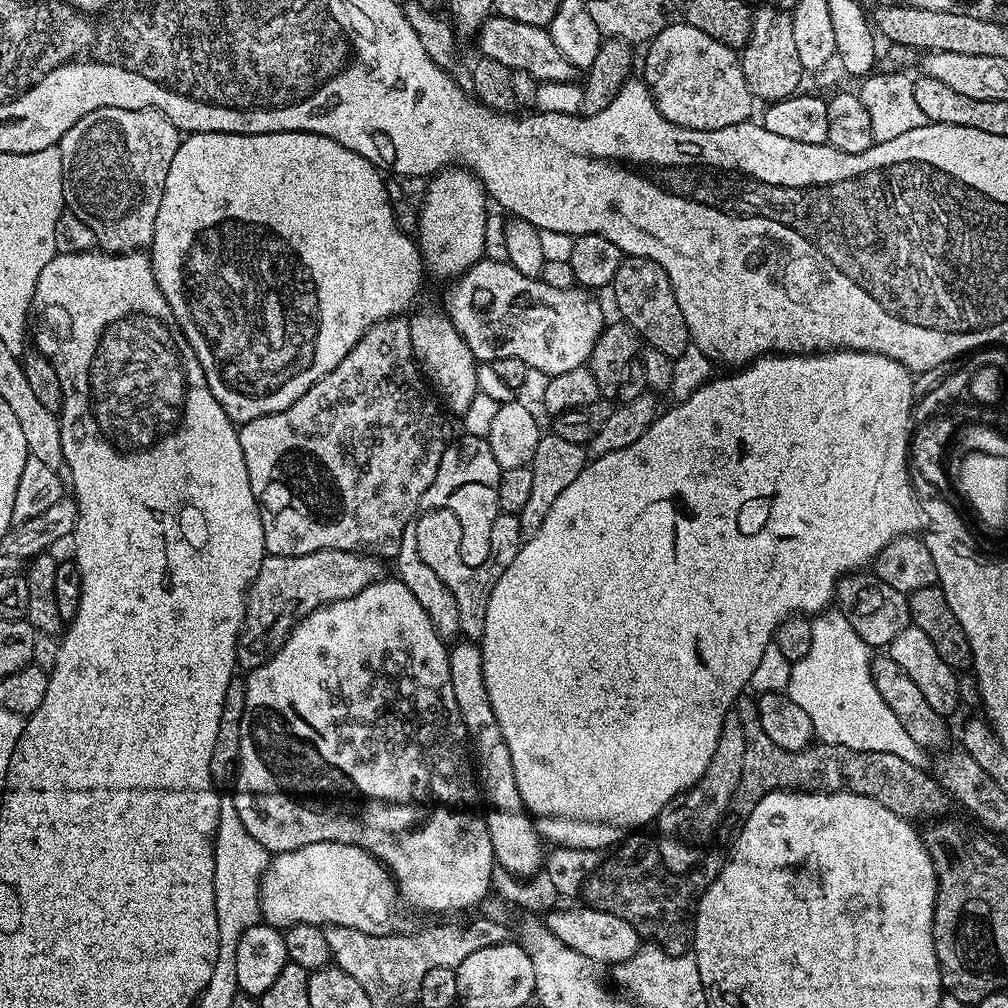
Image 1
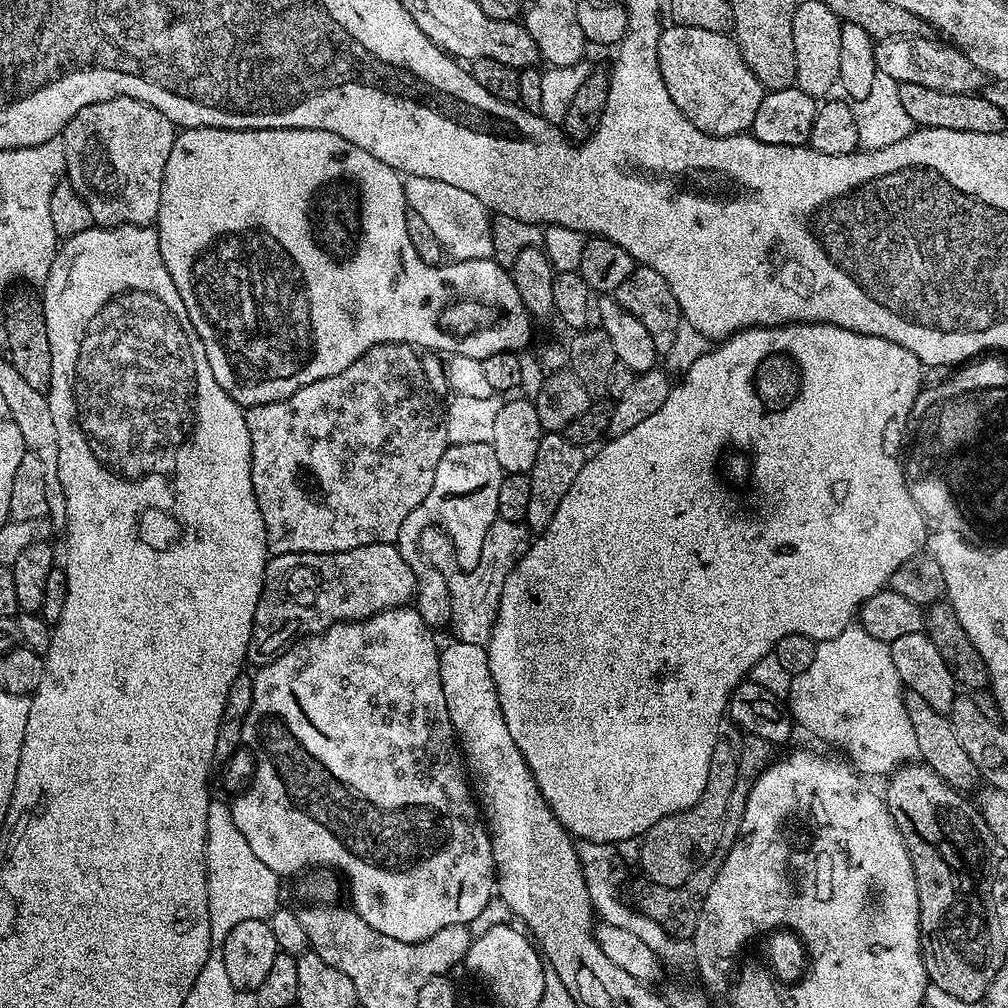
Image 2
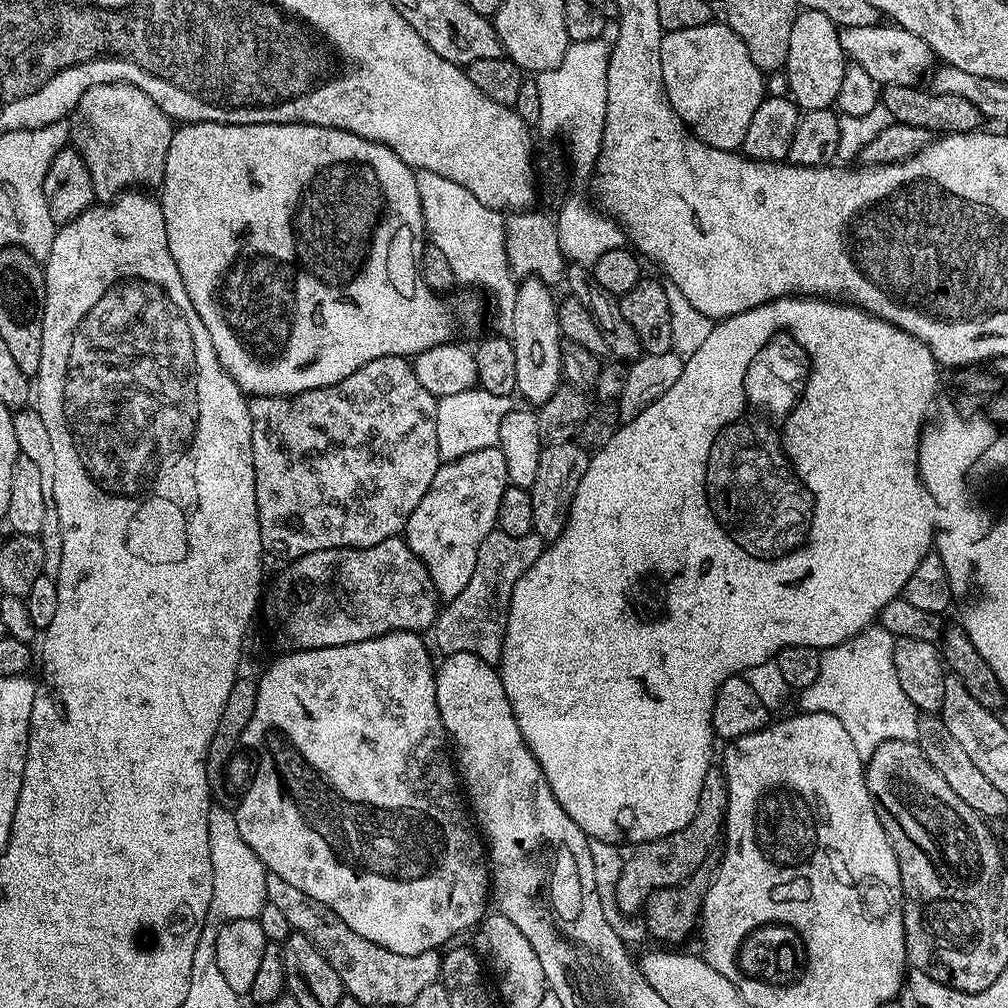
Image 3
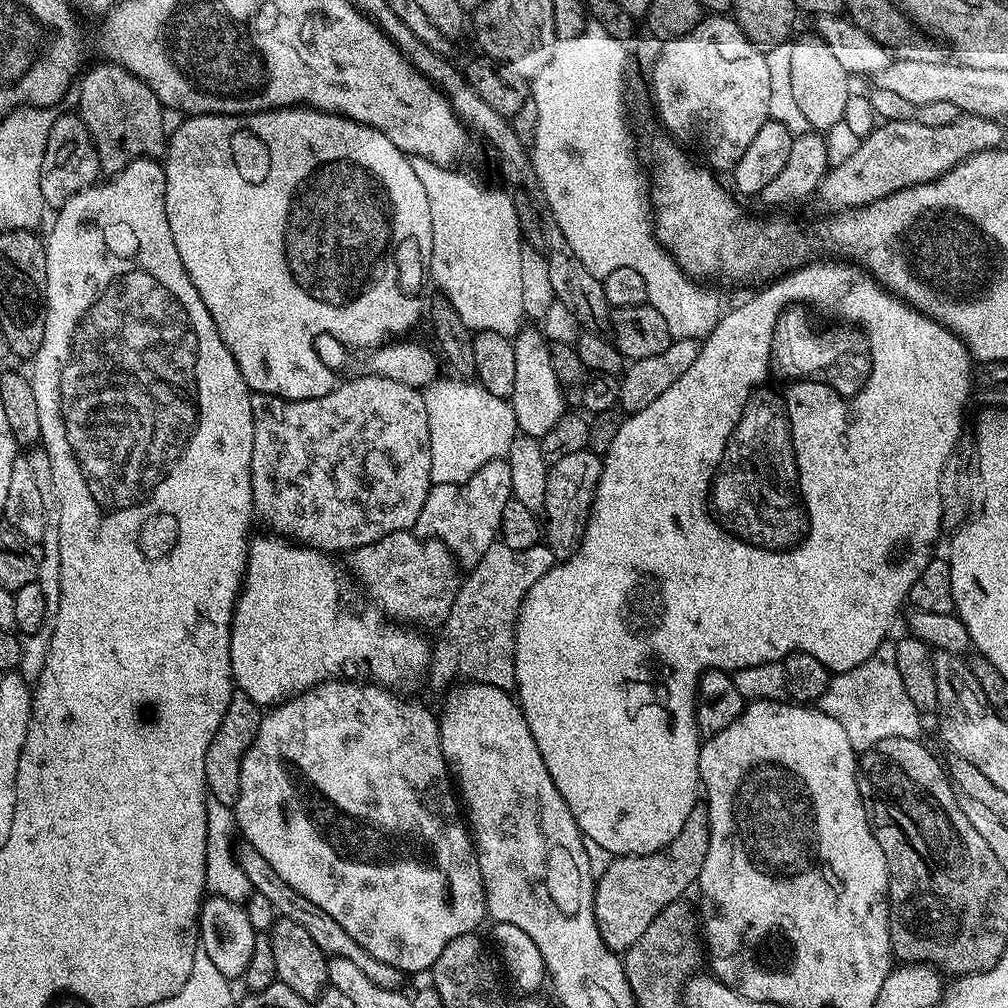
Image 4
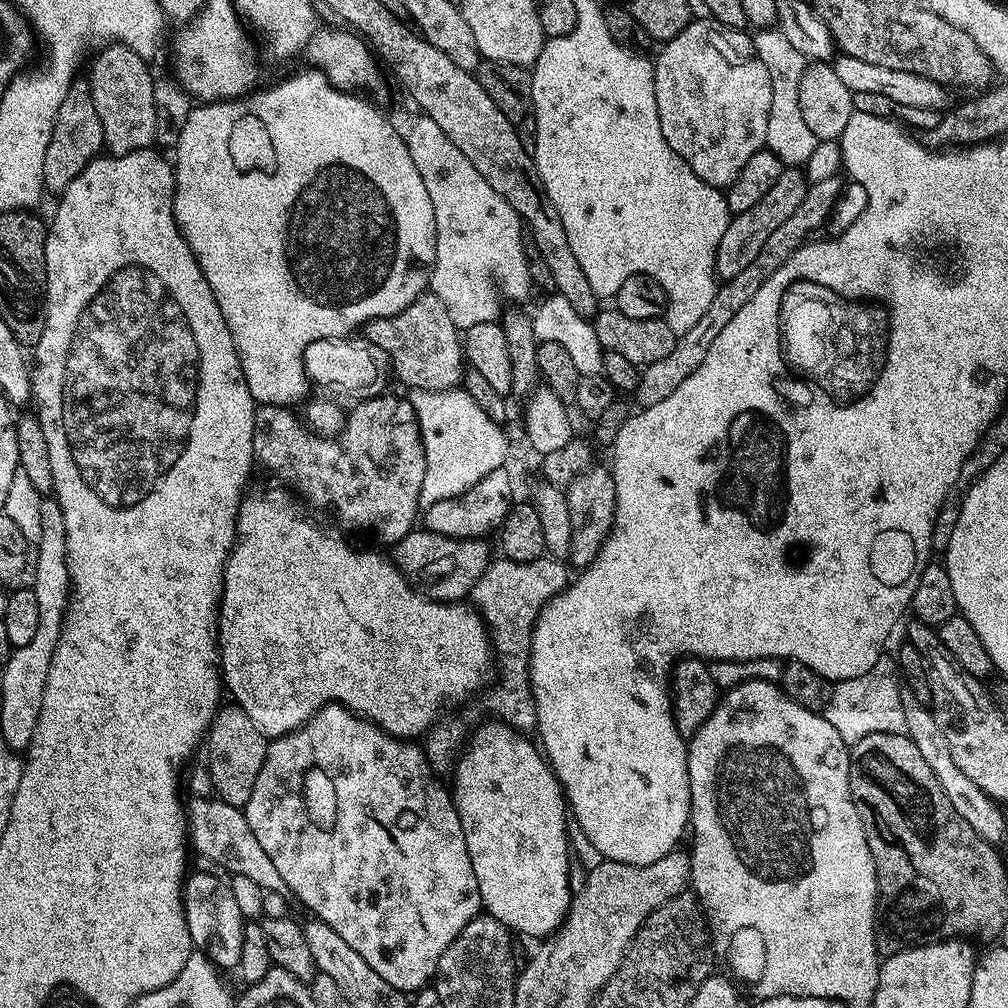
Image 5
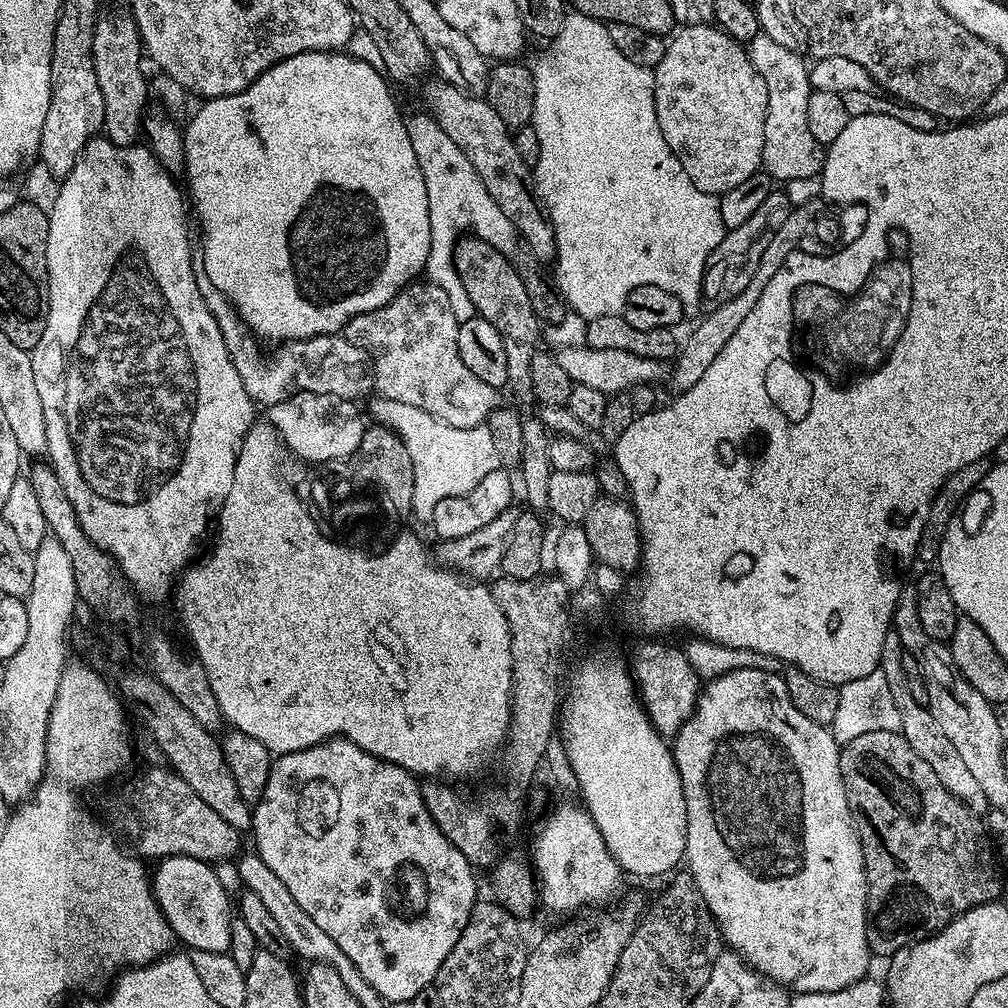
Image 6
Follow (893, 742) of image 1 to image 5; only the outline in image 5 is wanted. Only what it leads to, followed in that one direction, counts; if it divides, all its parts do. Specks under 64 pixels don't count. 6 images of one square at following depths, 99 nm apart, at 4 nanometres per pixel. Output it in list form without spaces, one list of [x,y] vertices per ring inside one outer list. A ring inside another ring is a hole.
[[[891,655],[881,656],[866,674],[858,678],[841,680],[833,687],[830,702],[825,706],[822,715],[828,719],[830,726],[838,730],[838,738],[846,745],[858,743],[870,734],[906,733],[906,710],[902,706],[902,676],[898,664]]]

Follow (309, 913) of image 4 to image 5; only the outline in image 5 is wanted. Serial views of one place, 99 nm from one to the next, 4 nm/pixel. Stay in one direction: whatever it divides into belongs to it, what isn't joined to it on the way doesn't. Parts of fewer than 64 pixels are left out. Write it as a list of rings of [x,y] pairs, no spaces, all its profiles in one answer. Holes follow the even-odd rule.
[[[218,798],[210,800],[189,799],[186,804],[186,821],[188,839],[193,853],[205,856],[212,864],[225,868],[228,874],[242,878],[250,878],[258,882],[265,893],[285,891],[282,874],[274,870],[274,862],[270,862],[266,850],[262,850],[258,838],[254,838],[254,830],[250,830],[250,822],[246,822],[241,809],[230,806]]]

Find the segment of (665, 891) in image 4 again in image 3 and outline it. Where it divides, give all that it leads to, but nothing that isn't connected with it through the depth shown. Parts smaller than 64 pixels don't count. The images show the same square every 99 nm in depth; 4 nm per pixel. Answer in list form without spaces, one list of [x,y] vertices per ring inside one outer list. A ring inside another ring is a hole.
[[[709,767],[706,782],[702,782],[702,794],[698,798],[698,810],[694,810],[694,818],[690,818],[682,830],[674,830],[674,834],[666,834],[666,838],[651,840],[648,844],[637,844],[627,853],[616,887],[615,907],[620,907],[624,912],[639,913],[654,890],[683,884],[703,868],[713,855],[712,847],[715,844],[717,847],[721,839],[727,809],[728,791],[724,773],[719,767]]]

